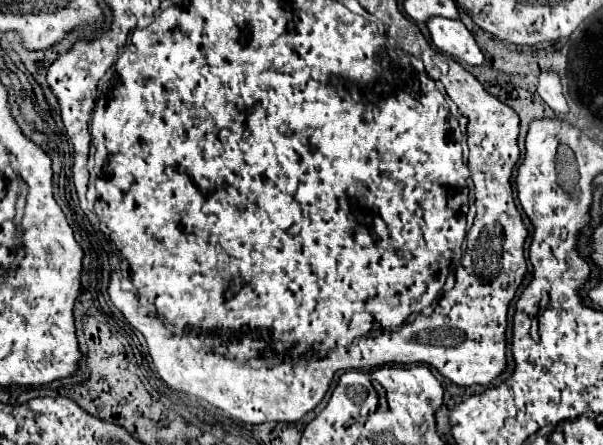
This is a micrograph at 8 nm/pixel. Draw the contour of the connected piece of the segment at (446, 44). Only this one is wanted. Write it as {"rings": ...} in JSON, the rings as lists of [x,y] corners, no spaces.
{"rings":[[[433,18],[427,22],[427,28],[431,32],[433,44],[457,60],[469,64],[469,66],[481,66],[485,62],[483,52],[479,50],[473,34],[465,28],[461,20],[445,20],[445,18]]]}

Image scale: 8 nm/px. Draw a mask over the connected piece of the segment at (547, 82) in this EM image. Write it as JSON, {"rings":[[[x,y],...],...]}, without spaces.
{"rings":[[[545,72],[539,76],[539,86],[537,86],[539,96],[543,98],[543,102],[555,112],[555,114],[567,114],[569,106],[567,100],[561,92],[561,82],[559,76],[555,72]]]}

